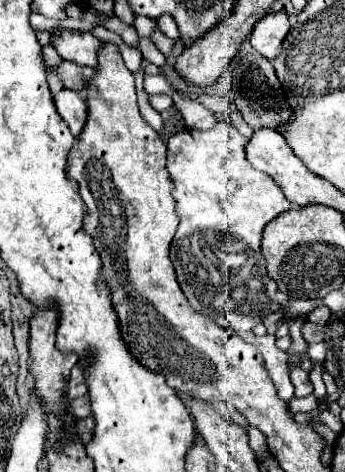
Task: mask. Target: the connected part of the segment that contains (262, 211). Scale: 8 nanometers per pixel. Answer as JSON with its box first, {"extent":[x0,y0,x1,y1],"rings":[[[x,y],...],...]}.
{"extent":[166,123,292,325],"rings":[[[216,123],[216,125],[214,125],[212,129],[208,129],[208,131],[184,129],[184,131],[172,135],[172,137],[168,139],[168,161],[166,161],[166,167],[168,167],[168,171],[170,171],[170,177],[172,177],[174,185],[176,185],[172,195],[174,195],[174,199],[178,201],[176,213],[178,213],[178,217],[180,217],[178,231],[176,231],[174,241],[172,241],[172,245],[170,245],[170,259],[172,259],[172,263],[174,263],[174,269],[176,269],[176,275],[178,275],[178,283],[180,283],[180,287],[182,287],[182,291],[184,291],[188,303],[190,303],[196,311],[202,311],[202,313],[210,315],[216,323],[222,323],[222,325],[226,325],[226,315],[228,315],[228,311],[232,311],[232,313],[242,313],[242,315],[252,315],[252,317],[258,315],[258,311],[260,311],[260,317],[264,317],[264,315],[274,313],[274,311],[278,309],[278,299],[276,299],[278,287],[276,287],[276,283],[274,283],[274,281],[268,277],[268,273],[266,273],[266,261],[264,261],[264,255],[262,255],[262,251],[260,251],[260,241],[262,241],[262,231],[264,231],[266,223],[270,223],[272,219],[276,219],[280,213],[292,209],[292,205],[290,205],[290,201],[284,197],[280,185],[274,183],[274,179],[266,177],[266,173],[254,169],[254,167],[248,163],[248,159],[246,159],[246,155],[244,155],[246,143],[248,143],[248,139],[246,139],[244,135],[240,135],[238,129],[236,129],[234,125],[230,125],[230,123]]]}

